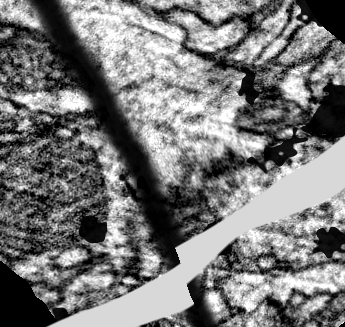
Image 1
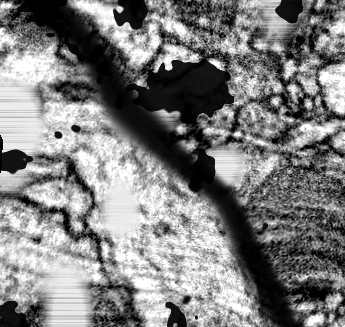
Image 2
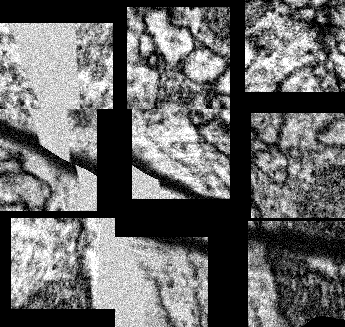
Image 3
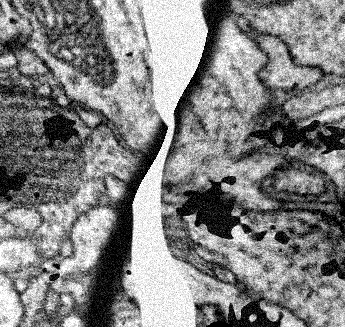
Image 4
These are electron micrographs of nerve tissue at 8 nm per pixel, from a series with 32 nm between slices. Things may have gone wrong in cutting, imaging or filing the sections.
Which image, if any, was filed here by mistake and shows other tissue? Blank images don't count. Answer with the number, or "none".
none

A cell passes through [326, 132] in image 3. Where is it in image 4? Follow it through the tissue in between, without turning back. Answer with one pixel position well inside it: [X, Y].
[12, 254]

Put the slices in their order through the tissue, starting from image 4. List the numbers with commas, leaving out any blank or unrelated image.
4, 1, 2, 3

